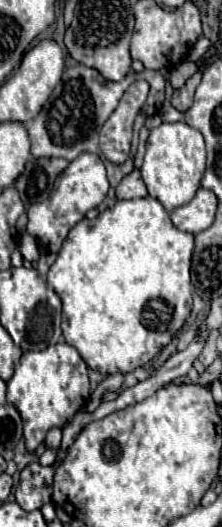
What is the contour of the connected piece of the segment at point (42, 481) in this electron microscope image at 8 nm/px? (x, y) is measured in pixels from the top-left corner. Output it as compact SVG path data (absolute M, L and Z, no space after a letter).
M57 456L55 462L48 467L42 467L38 461L26 465L20 473L20 483L16 487L16 501L22 509L34 511L46 503L52 503L54 469L58 467Z

